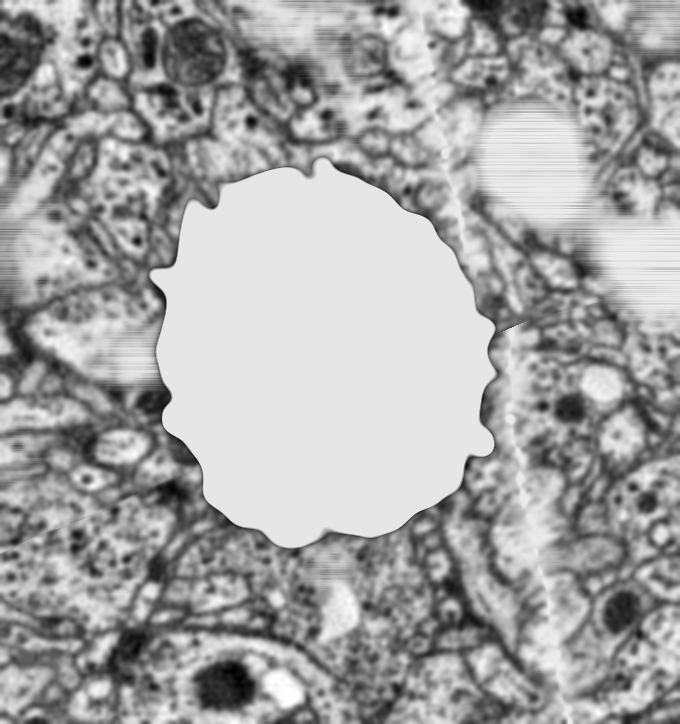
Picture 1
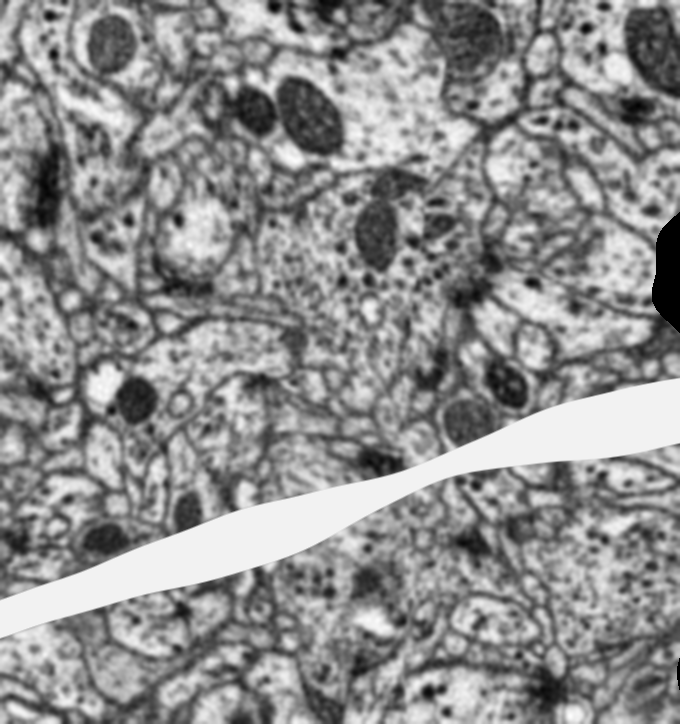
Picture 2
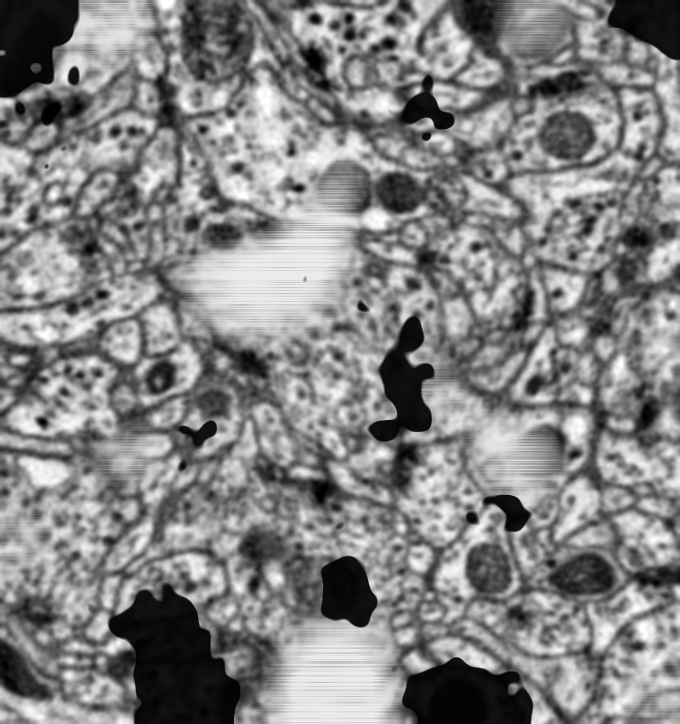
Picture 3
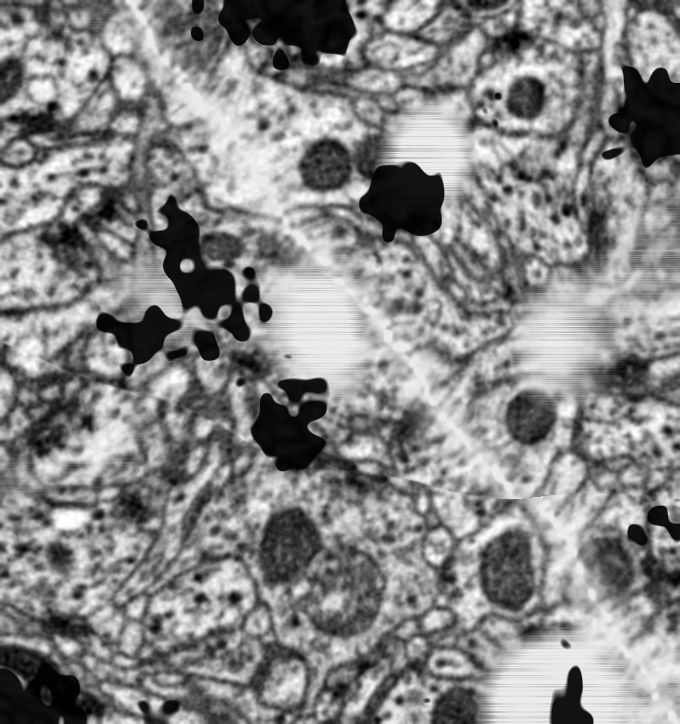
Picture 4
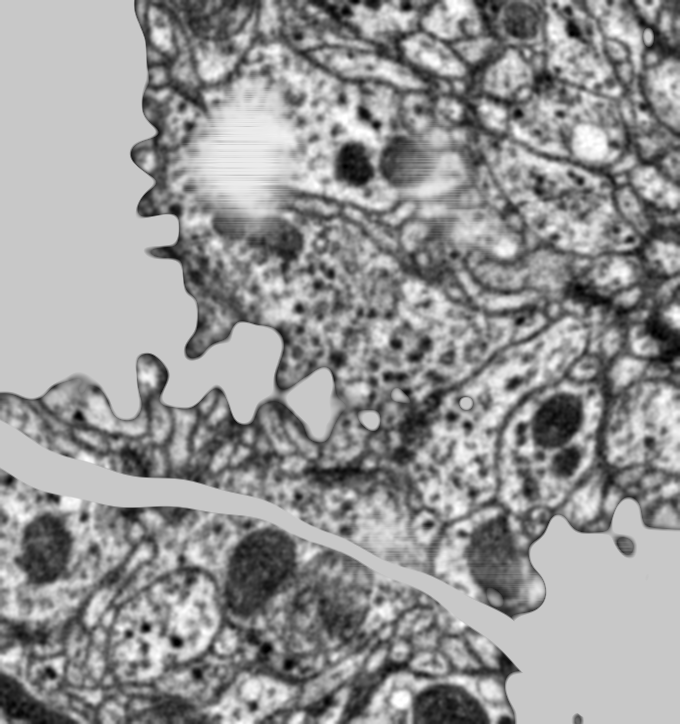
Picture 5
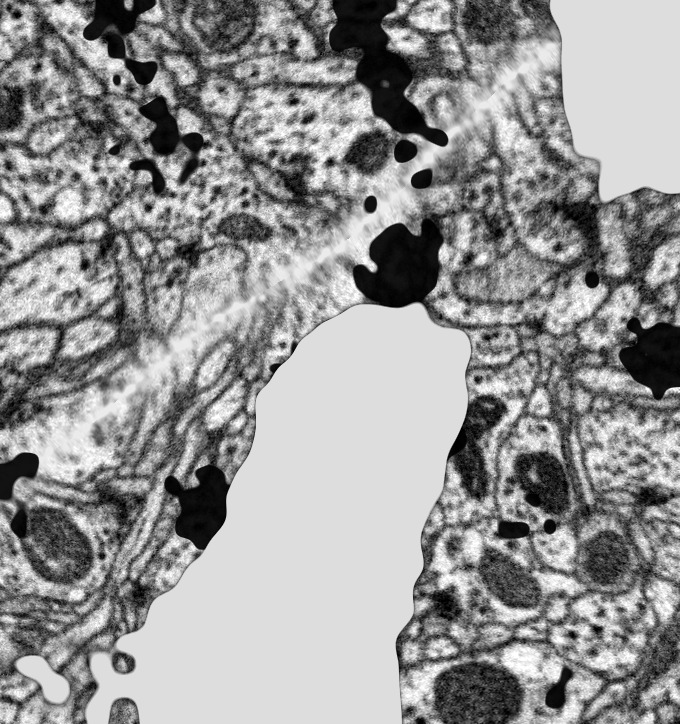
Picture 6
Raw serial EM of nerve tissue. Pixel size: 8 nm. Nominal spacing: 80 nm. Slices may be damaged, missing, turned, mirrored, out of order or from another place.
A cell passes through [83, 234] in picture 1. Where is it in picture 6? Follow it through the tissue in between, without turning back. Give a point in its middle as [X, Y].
[70, 282]

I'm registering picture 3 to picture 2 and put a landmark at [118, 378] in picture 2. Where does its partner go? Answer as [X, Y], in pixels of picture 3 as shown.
[556, 426]

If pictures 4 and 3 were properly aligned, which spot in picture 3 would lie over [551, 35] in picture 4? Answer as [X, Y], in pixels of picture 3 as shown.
[602, 77]

